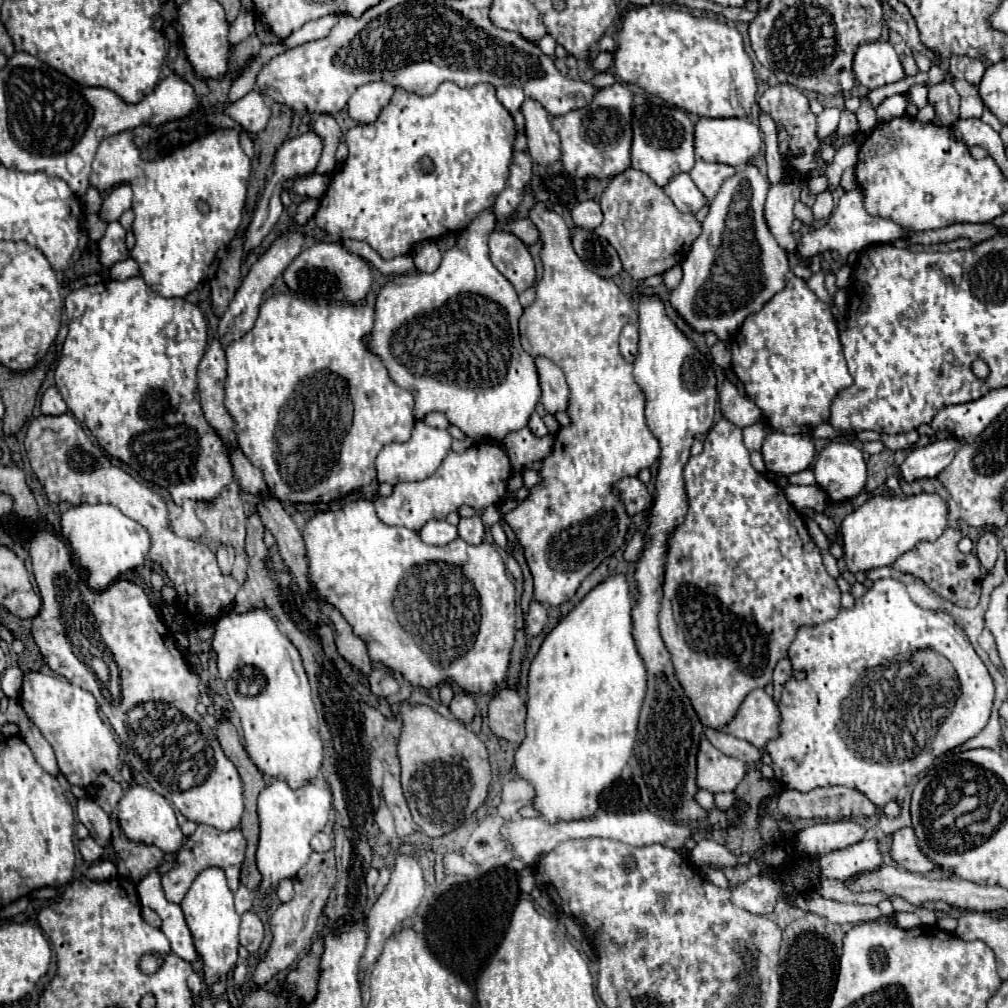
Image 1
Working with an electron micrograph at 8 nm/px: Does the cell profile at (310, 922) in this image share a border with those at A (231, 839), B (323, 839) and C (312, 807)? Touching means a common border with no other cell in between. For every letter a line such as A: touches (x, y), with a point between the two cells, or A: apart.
A: apart
B: touches (323, 852)
C: touches (303, 866)

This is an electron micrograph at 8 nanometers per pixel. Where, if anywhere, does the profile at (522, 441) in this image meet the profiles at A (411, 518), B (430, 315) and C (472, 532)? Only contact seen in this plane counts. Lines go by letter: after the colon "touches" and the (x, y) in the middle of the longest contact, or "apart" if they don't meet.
A: touches (508, 456)
B: touches (512, 432)
C: apart

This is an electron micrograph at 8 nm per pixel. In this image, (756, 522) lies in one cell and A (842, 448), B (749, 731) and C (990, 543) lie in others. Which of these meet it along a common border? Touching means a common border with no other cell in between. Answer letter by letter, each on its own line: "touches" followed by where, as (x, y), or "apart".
A: apart
B: touches (740, 704)
C: apart

